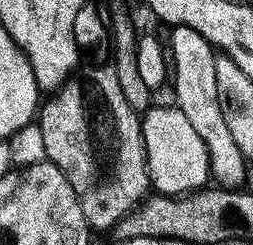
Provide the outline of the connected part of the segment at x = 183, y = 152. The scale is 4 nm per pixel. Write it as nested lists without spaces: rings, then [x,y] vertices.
[[[175,105],[159,106],[142,118],[151,189],[166,198],[182,198],[203,191],[212,178],[212,161],[202,136],[194,132],[194,124]]]

